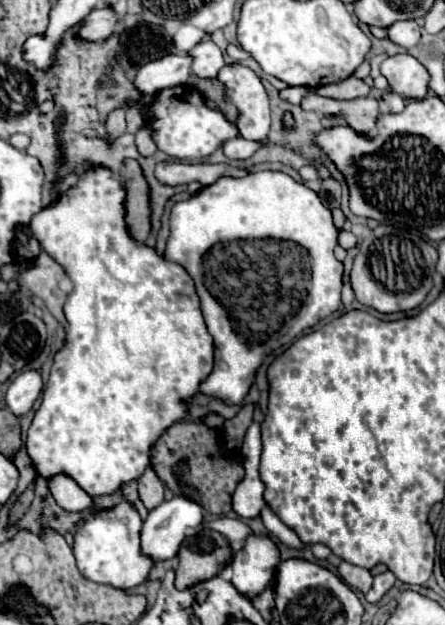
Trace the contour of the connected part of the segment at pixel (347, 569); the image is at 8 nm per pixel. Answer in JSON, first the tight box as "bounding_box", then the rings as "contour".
{"bounding_box":[338,562,372,594],"contour":[[[342,562],[338,570],[340,570],[340,576],[344,578],[344,582],[352,588],[358,588],[362,594],[366,594],[372,588],[372,574],[366,568],[354,566],[350,562]]]}

